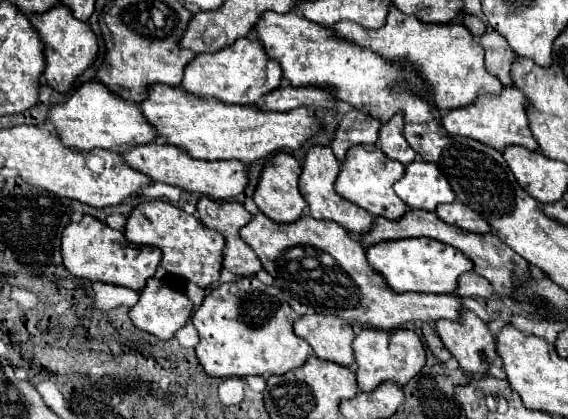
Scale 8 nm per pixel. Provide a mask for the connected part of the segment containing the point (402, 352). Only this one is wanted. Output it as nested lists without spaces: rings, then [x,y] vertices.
[[[366,328],[354,340],[354,356],[356,356],[356,382],[362,392],[372,392],[382,382],[390,380],[398,386],[406,386],[426,364],[426,352],[422,340],[412,330],[376,330]]]

